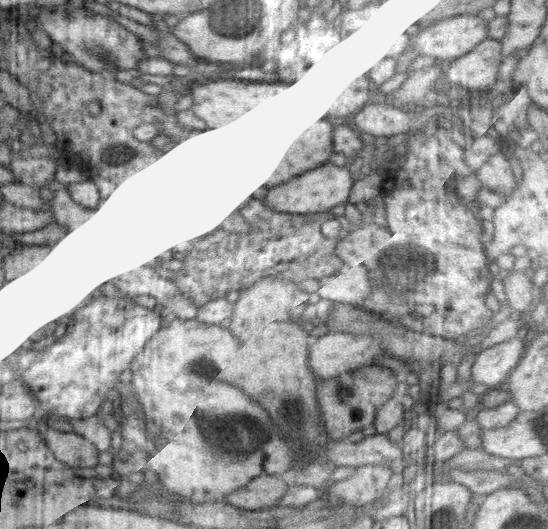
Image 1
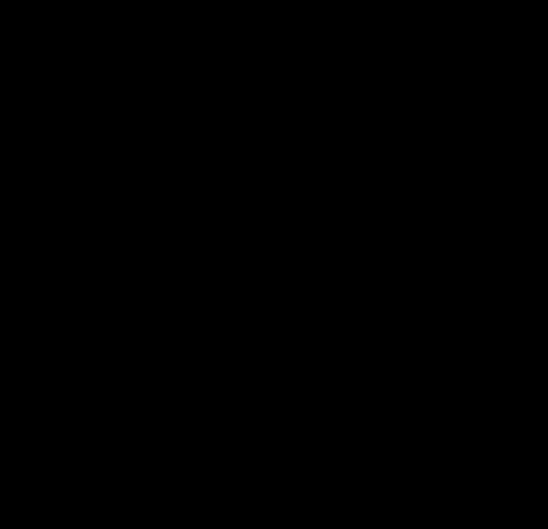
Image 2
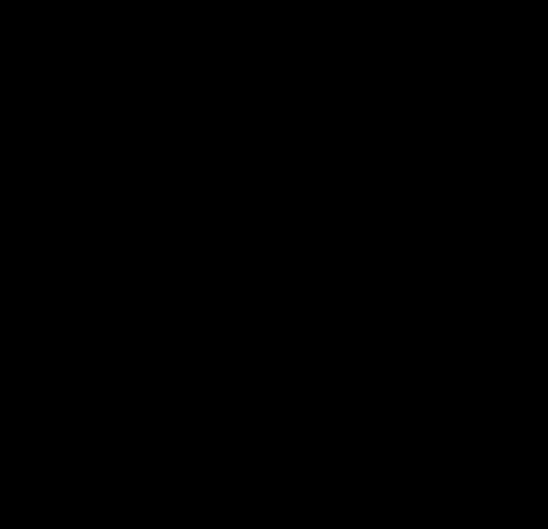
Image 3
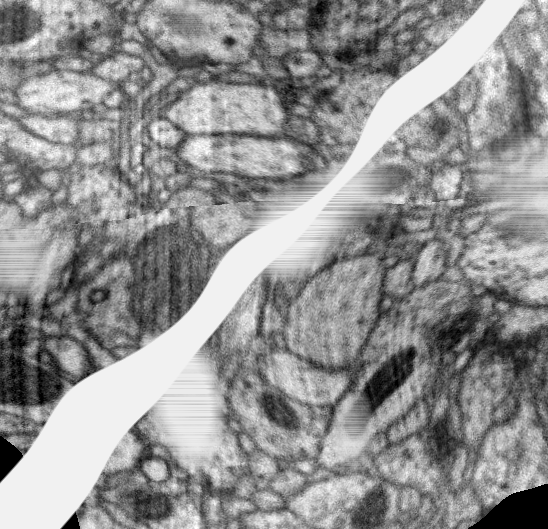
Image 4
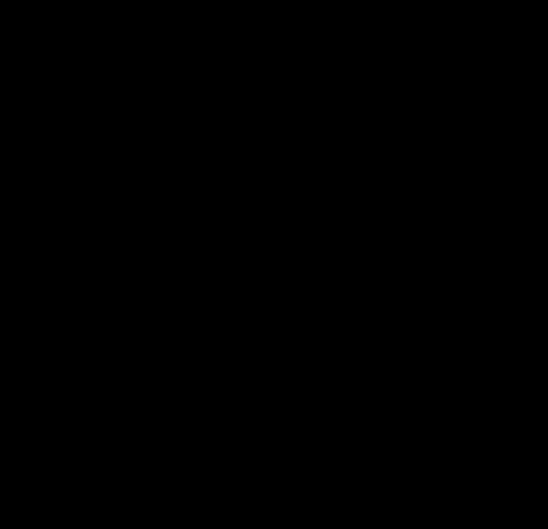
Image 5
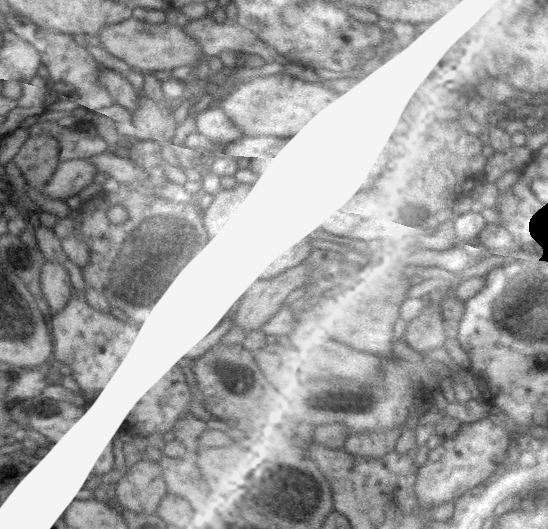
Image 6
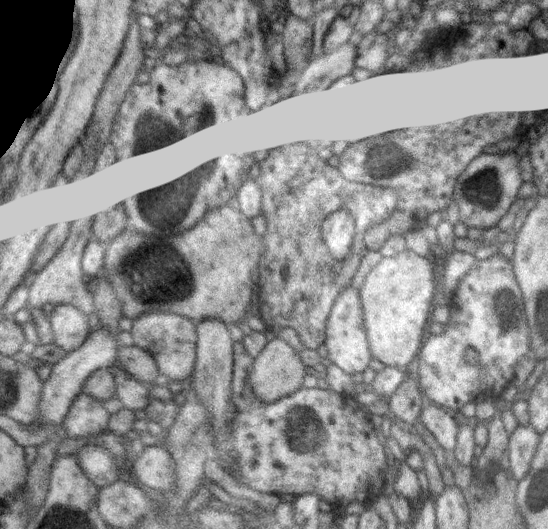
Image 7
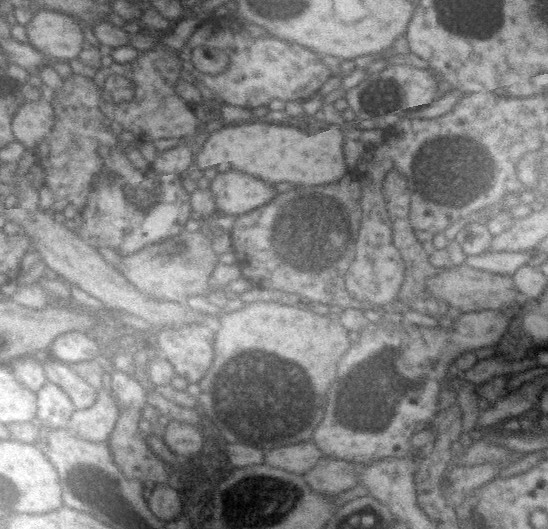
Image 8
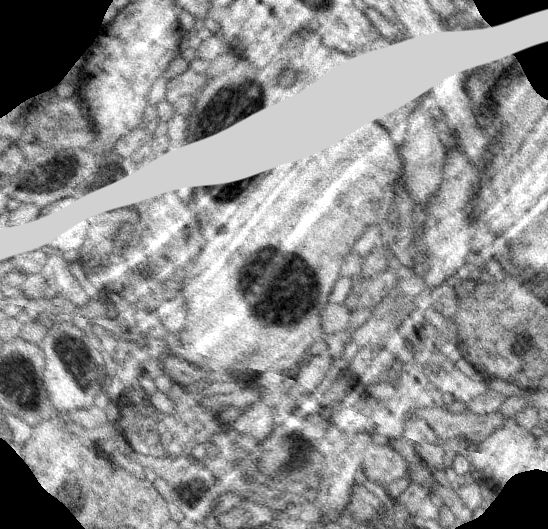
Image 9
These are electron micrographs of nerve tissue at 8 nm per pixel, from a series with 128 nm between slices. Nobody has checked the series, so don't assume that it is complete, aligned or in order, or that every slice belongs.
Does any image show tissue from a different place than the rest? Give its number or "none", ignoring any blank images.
9

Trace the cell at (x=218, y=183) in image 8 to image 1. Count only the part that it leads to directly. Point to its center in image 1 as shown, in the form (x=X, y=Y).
(x=322, y=190)

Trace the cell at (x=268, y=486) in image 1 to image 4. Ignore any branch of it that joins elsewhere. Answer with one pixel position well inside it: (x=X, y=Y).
(x=414, y=421)

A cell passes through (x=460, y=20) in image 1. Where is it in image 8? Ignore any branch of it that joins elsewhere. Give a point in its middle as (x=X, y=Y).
(x=57, y=36)

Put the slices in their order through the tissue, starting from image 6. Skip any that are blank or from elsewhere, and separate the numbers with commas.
6, 4, 1, 7, 8

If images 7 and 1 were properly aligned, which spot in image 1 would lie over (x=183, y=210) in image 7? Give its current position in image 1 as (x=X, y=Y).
(x=227, y=415)

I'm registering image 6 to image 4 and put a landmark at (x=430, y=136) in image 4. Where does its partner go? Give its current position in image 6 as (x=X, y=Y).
(x=473, y=180)

